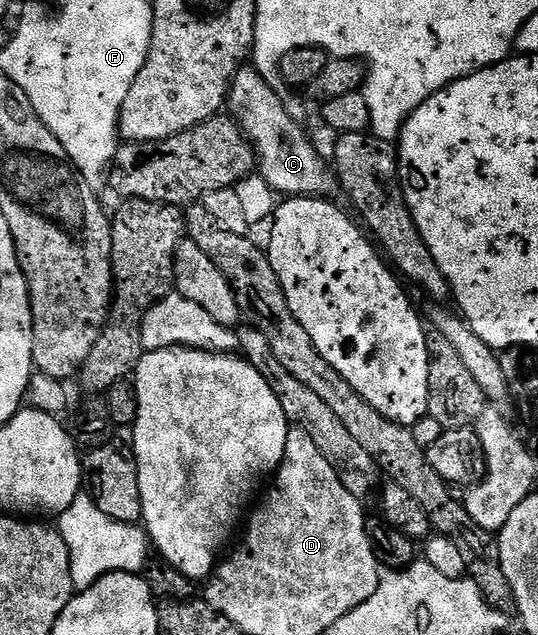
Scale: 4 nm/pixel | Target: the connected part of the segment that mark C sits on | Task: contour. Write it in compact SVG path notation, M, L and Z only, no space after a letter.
M241 67L228 88L227 108L237 125L247 135L252 147L256 151L258 162L258 173L266 183L273 189L276 195L287 195L288 197L323 197L325 199L337 192L338 182L333 166L327 160L319 157L318 151L312 145L311 136L292 118L290 110L284 106L284 101L272 90L273 82L263 77L254 67Z

